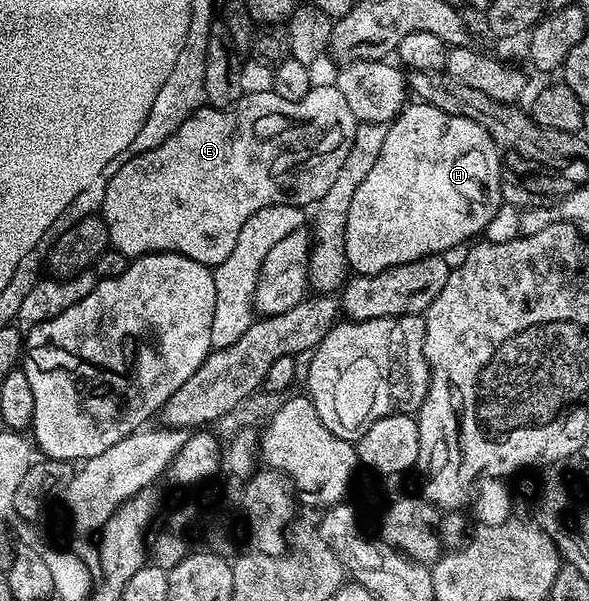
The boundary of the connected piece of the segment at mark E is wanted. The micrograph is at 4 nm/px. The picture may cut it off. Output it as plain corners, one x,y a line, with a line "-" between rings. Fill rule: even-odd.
328,84
328,86
313,85
312,90
306,92
306,96
302,96
302,100
297,102
282,100
282,96
273,94
271,89
264,88
264,91
256,90
253,94
245,93
229,110
213,110
211,108
197,110
169,138
162,140
162,144
158,144
158,148
147,150
141,154
133,154
132,158
126,160
126,164
122,164
122,168
114,173
110,184
106,184
105,196
98,214
106,224
111,249
129,256
153,252
171,252
186,256
190,260
198,260
198,264
209,268
220,266
222,260
226,260
230,256
230,252
234,252
238,232
242,232
242,224
246,224
246,220
250,216
254,216
254,212
267,206
308,208
319,202
322,196
326,196
326,192
330,190
330,184
334,184
334,176
338,176
338,168
342,168
342,163
350,152
350,144
354,144
354,132
357,125
354,112
350,112
350,104
346,104
346,100
342,100
342,92
338,92
338,88
334,84
-
264,110
273,110
274,113
281,114
288,121
273,138
264,138

